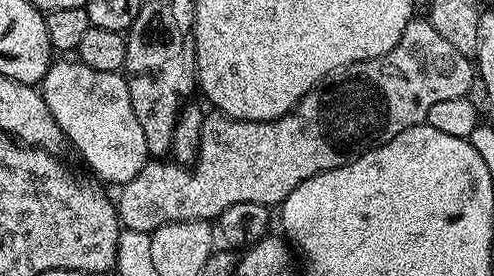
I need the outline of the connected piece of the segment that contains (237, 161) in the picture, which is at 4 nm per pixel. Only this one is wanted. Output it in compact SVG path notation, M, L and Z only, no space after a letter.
M411 20L406 25L402 33L402 39L387 54L381 54L378 58L369 58L363 62L353 62L351 66L346 66L343 70L335 70L323 82L313 86L293 110L289 110L287 114L280 116L276 120L271 122L243 122L241 118L228 118L226 115L217 112L207 113L202 135L200 136L198 159L191 166L179 164L173 160L150 160L147 161L144 168L140 168L140 172L136 172L136 176L132 176L132 180L121 183L119 190L122 191L119 192L118 198L116 197L119 223L127 230L135 230L136 232L151 235L156 228L160 228L163 224L217 220L220 212L224 212L224 208L230 208L232 204L243 202L244 204L260 204L261 206L269 206L271 208L277 207L304 180L308 180L320 172L328 172L332 168L340 168L344 164L356 160L361 154L368 152L374 146L379 146L388 140L392 140L392 136L400 136L400 132L404 132L408 128L423 125L429 110L432 108L432 104L436 104L436 100L464 98L476 77L476 66L472 61L471 55L456 52L456 48L452 48L452 44L448 44L448 40L444 40L444 36L440 36L440 32L436 32L436 28L429 20L418 21Z

